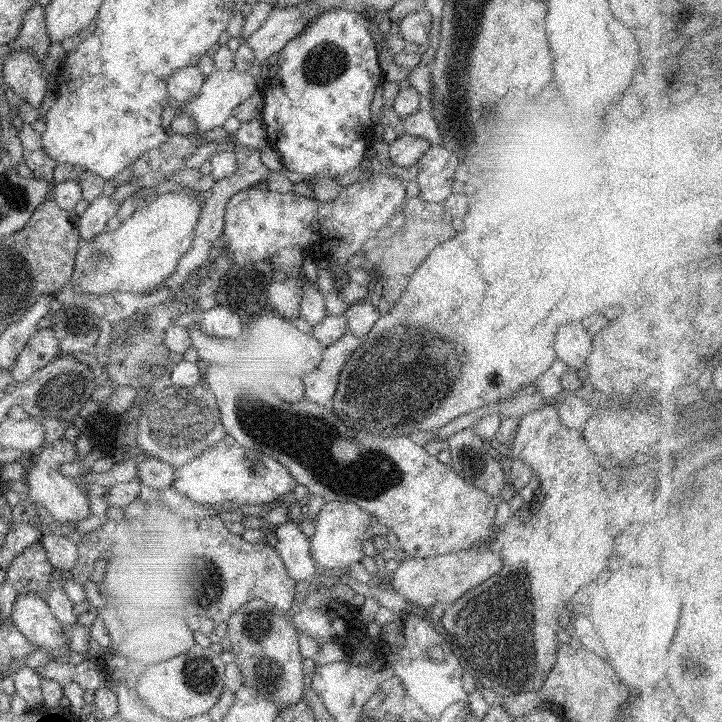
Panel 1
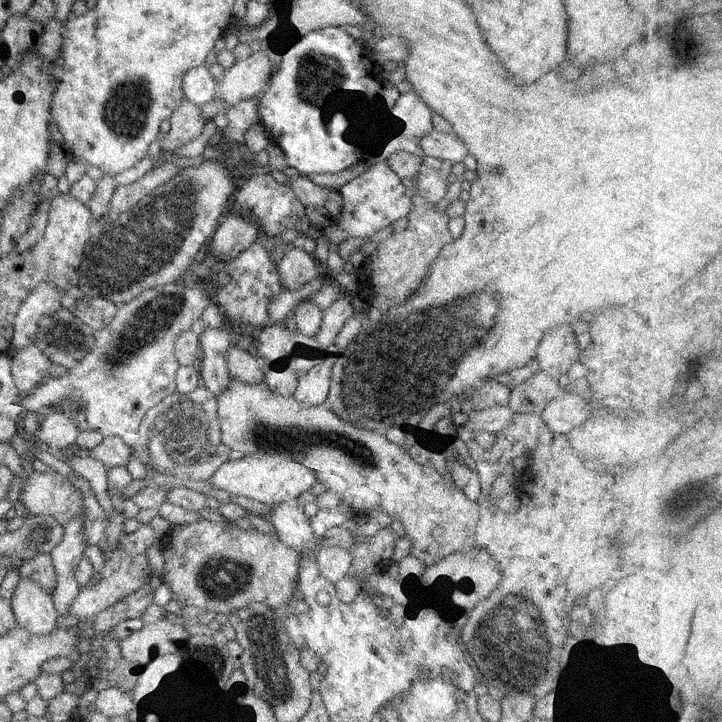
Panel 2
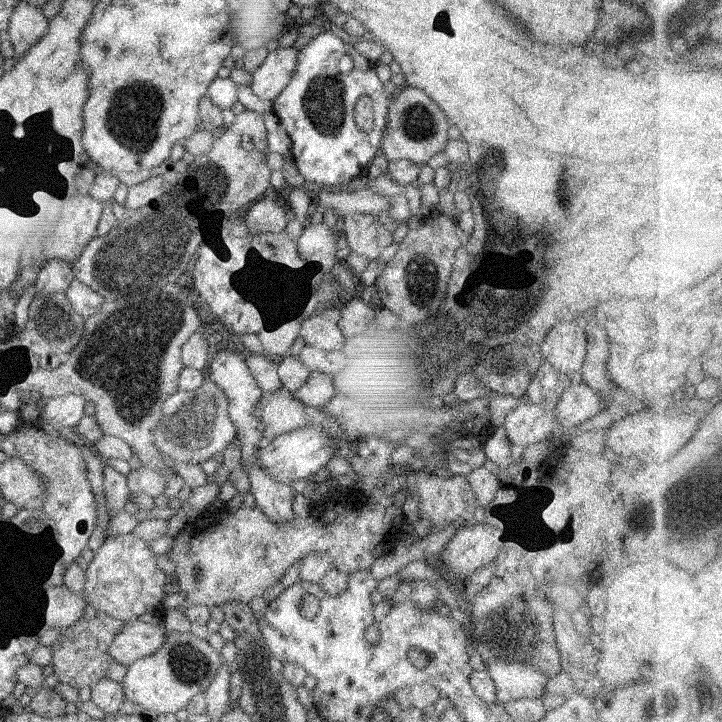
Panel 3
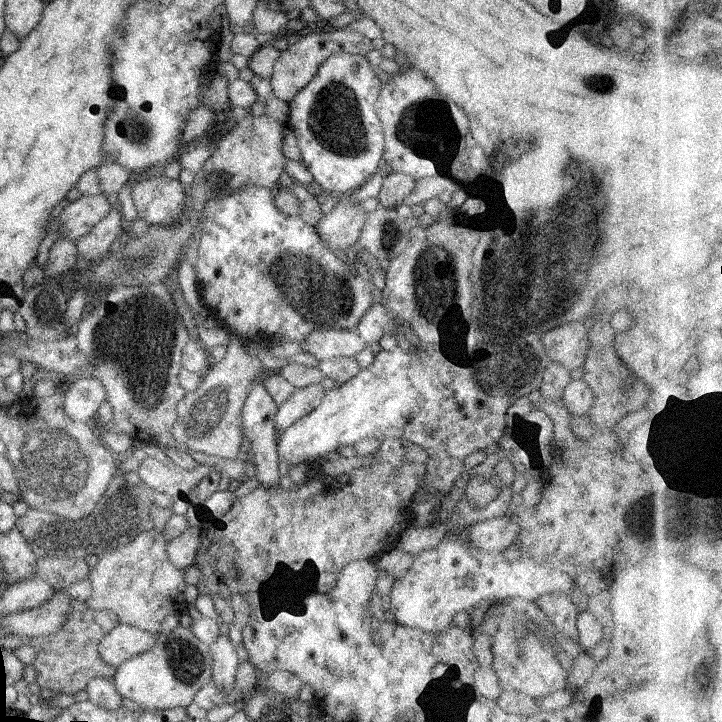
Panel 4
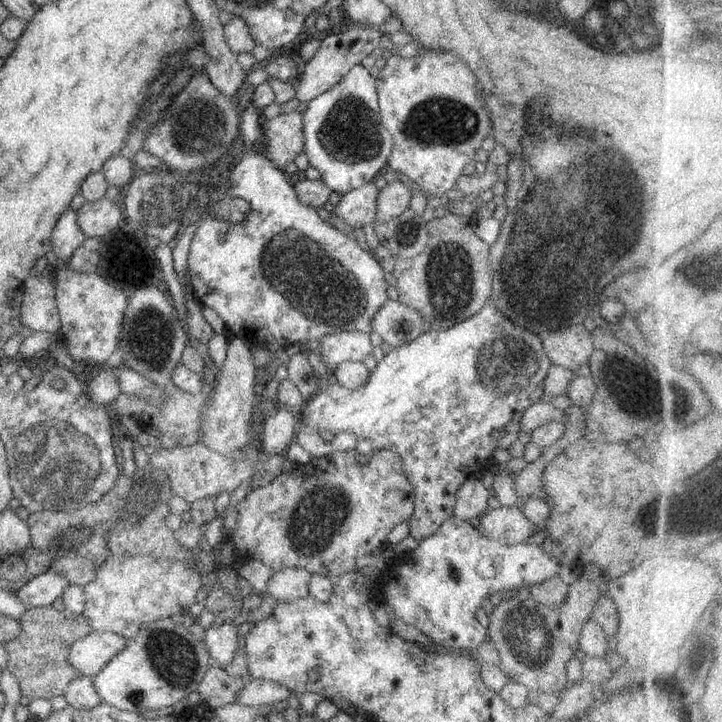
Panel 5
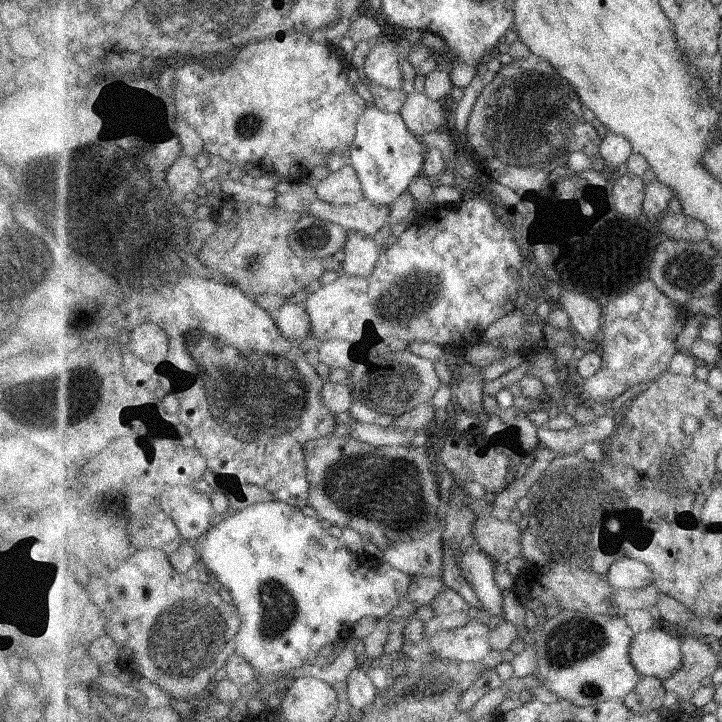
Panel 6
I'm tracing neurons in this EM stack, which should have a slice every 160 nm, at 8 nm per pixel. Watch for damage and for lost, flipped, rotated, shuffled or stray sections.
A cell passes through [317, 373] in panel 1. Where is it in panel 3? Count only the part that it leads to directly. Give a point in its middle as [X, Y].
[319, 390]

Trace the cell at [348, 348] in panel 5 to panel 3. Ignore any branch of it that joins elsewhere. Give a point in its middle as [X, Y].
[317, 332]

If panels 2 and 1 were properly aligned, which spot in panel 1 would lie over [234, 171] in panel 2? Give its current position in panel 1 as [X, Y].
[239, 179]

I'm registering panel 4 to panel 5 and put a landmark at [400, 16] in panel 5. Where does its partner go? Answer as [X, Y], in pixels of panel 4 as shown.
[396, 16]

